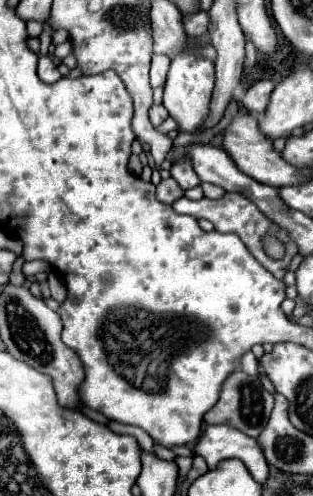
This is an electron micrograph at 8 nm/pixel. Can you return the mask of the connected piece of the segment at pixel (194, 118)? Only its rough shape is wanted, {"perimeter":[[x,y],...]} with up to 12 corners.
{"perimeter":[[172,58],[164,108],[182,132],[210,112],[214,62]]}

